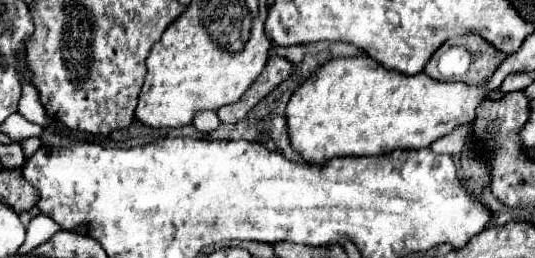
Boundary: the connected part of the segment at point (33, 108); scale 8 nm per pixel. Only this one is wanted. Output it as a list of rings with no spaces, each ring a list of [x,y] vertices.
[[[23,81],[23,97],[19,101],[19,113],[25,119],[29,119],[29,121],[33,121],[41,127],[47,127],[47,125],[53,123],[53,119],[47,115],[45,107],[43,107],[43,103],[39,103],[37,89],[31,83],[25,83],[25,81]]]

